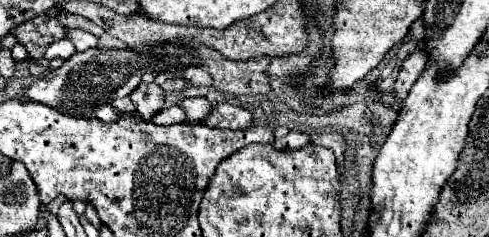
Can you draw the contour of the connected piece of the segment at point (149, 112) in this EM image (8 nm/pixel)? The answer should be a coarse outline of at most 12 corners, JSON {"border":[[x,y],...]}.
{"border":[[158,83],[138,85],[130,99],[144,121],[164,107]]}

